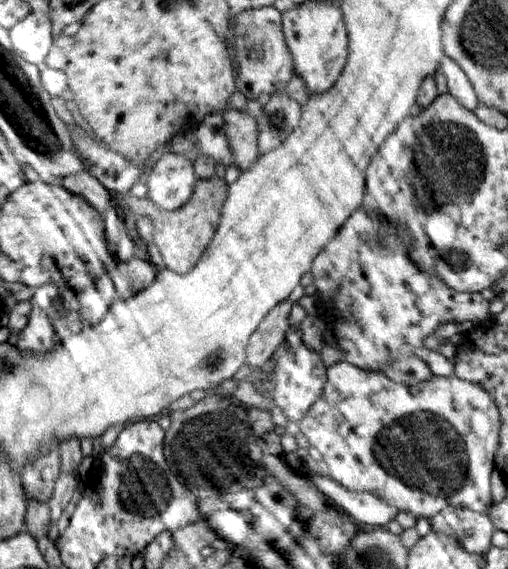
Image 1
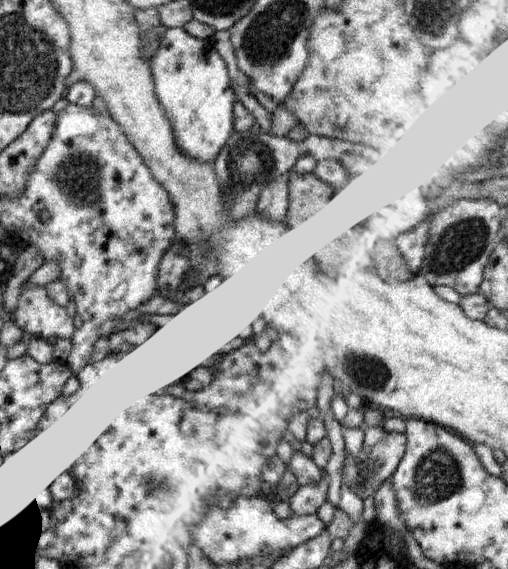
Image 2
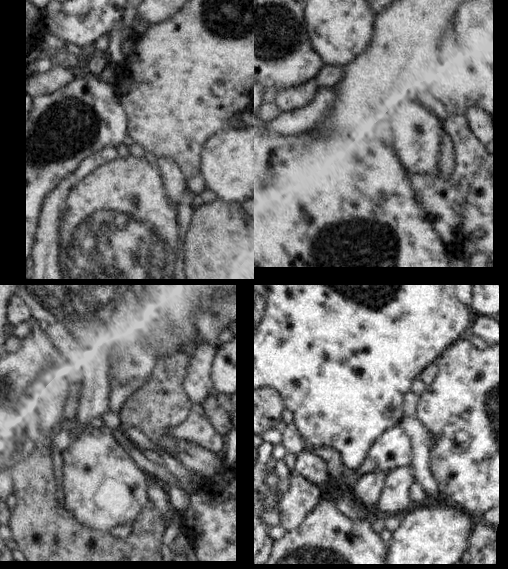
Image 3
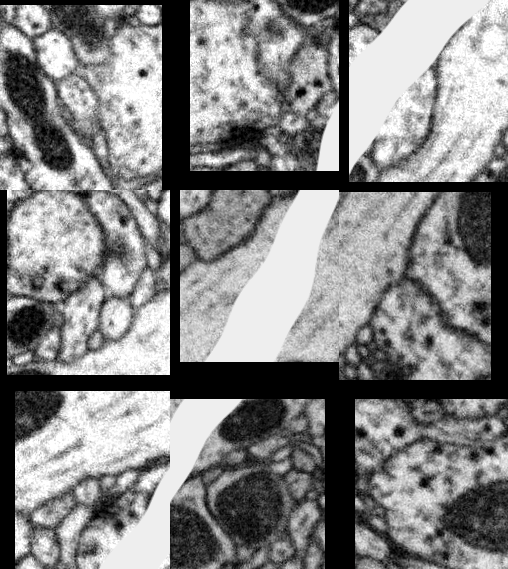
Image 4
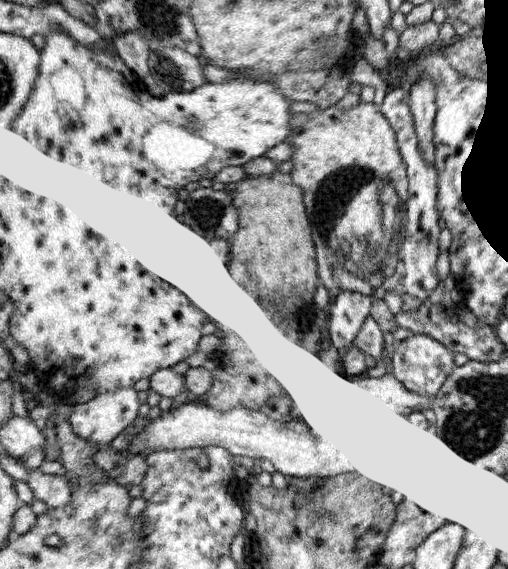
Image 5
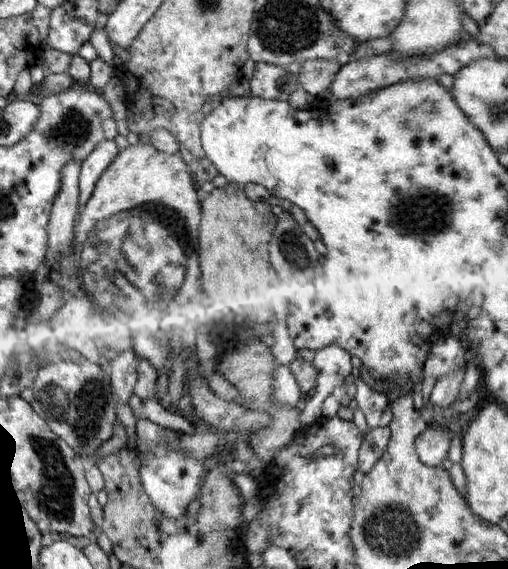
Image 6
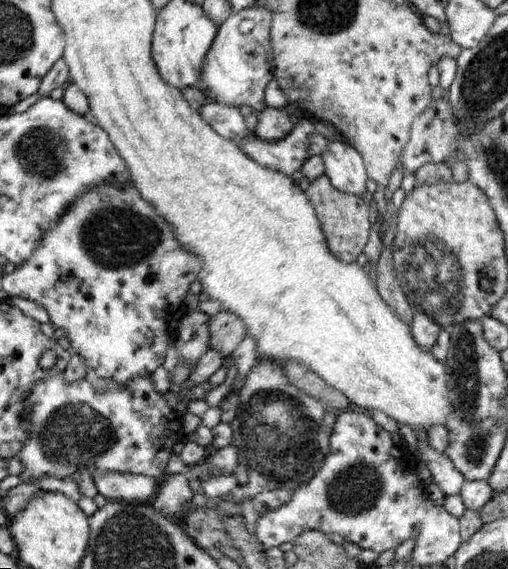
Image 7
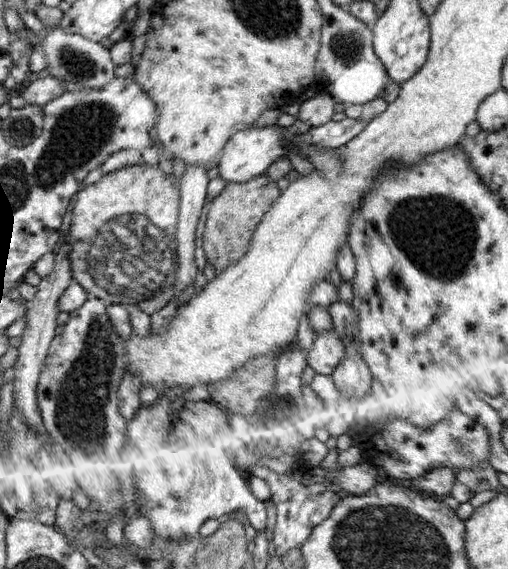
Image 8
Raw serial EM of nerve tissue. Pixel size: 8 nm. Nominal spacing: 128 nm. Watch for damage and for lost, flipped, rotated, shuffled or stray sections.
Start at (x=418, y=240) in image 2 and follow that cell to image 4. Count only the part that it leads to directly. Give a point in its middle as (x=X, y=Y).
(x=57, y=167)

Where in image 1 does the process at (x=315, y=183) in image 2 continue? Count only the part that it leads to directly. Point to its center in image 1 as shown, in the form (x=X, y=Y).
(x=182, y=239)

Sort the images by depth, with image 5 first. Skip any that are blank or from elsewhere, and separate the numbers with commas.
5, 6, 3, 8, 7, 1, 4, 2

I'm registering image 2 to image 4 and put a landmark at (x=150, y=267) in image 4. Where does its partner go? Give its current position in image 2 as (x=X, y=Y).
(x=430, y=262)

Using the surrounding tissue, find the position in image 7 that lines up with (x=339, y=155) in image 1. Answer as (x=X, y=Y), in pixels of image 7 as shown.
(x=170, y=163)

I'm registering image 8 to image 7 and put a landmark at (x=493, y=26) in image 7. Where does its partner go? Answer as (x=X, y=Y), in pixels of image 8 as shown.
(x=68, y=25)

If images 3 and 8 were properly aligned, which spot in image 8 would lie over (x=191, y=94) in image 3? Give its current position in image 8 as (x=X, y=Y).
(x=228, y=79)

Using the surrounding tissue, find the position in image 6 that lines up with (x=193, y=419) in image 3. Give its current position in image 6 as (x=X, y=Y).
(x=270, y=385)

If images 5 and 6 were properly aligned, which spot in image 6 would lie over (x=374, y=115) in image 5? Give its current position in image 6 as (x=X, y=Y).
(x=131, y=152)

